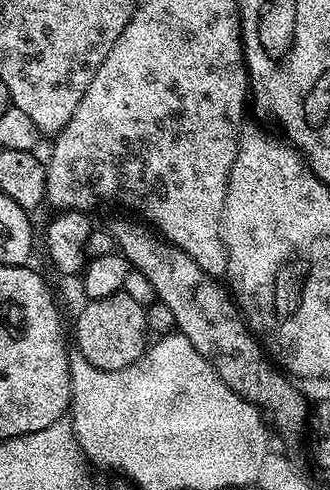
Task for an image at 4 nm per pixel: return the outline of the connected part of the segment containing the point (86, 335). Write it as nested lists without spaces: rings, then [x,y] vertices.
[[[117,291],[111,297],[90,299],[84,305],[86,307],[78,313],[73,327],[71,323],[71,339],[75,350],[83,353],[83,357],[87,357],[95,369],[118,371],[129,367],[145,354],[151,332],[145,316],[146,308],[139,305],[139,301],[127,297],[125,291]]]

